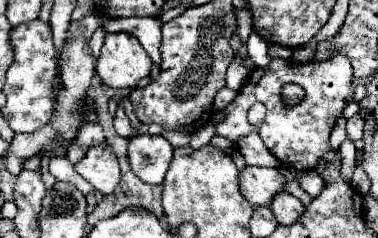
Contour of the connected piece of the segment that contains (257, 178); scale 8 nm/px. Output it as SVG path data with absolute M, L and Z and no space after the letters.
M247 166L243 172L239 172L241 180L241 194L253 204L253 206L267 206L277 192L285 190L285 176L277 168L257 168Z

